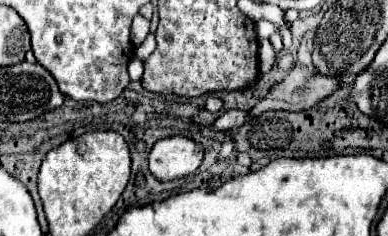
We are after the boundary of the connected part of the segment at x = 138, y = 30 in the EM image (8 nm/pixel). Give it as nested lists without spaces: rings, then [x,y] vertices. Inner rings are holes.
[[[137,16],[131,24],[131,42],[133,42],[133,46],[135,48],[141,46],[143,40],[147,38],[147,34],[149,34],[149,20],[145,20],[143,16]]]

